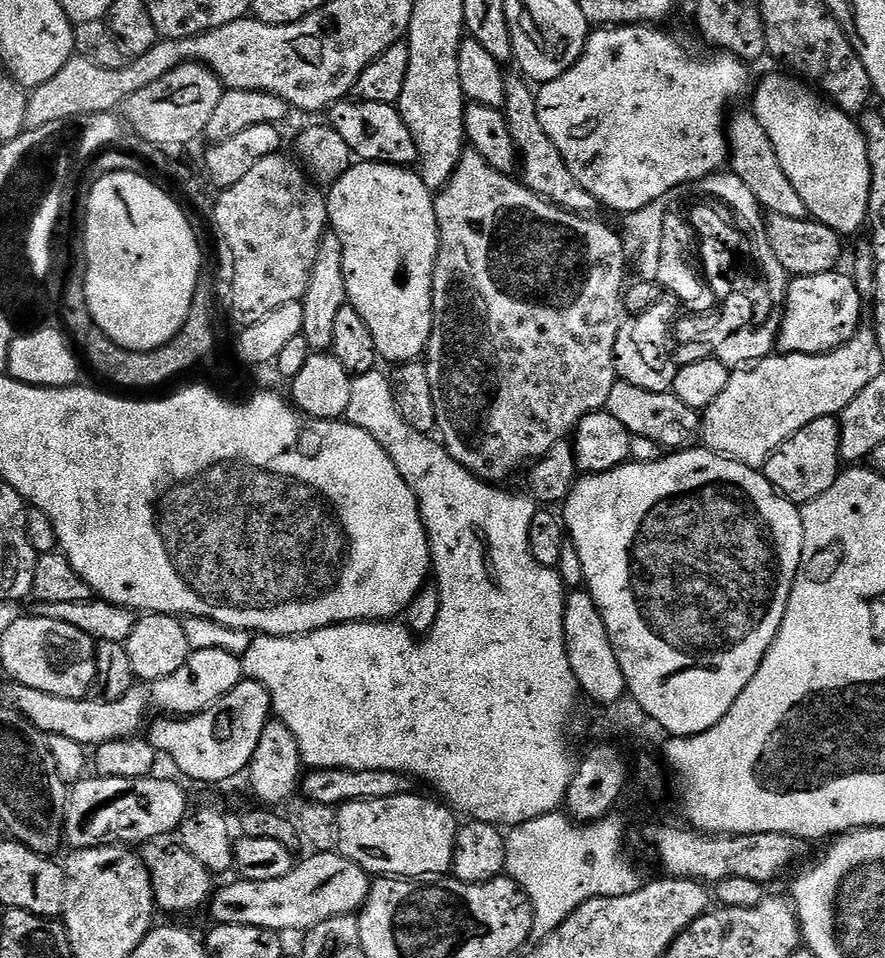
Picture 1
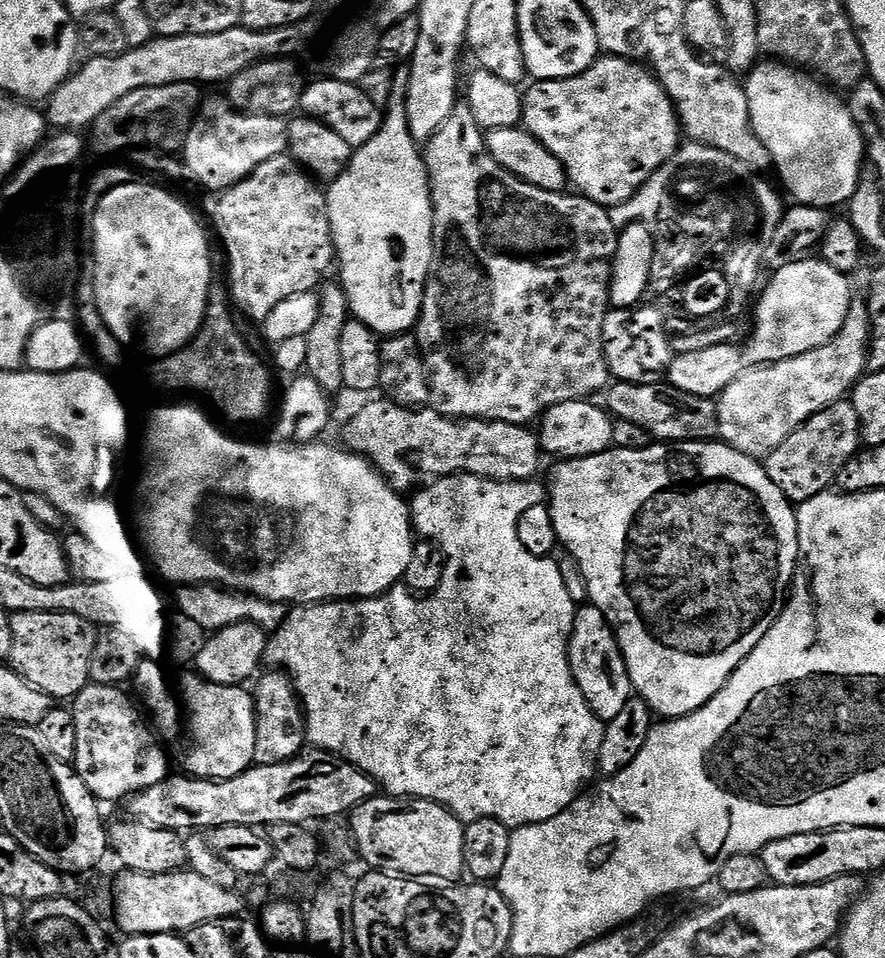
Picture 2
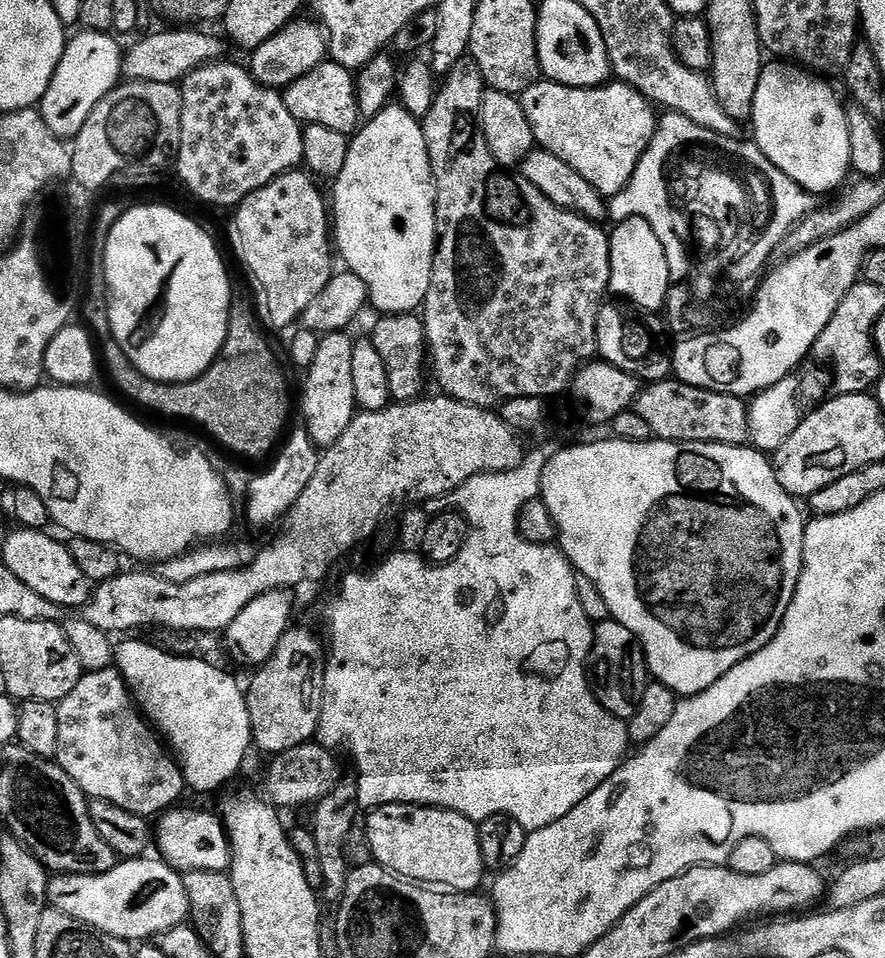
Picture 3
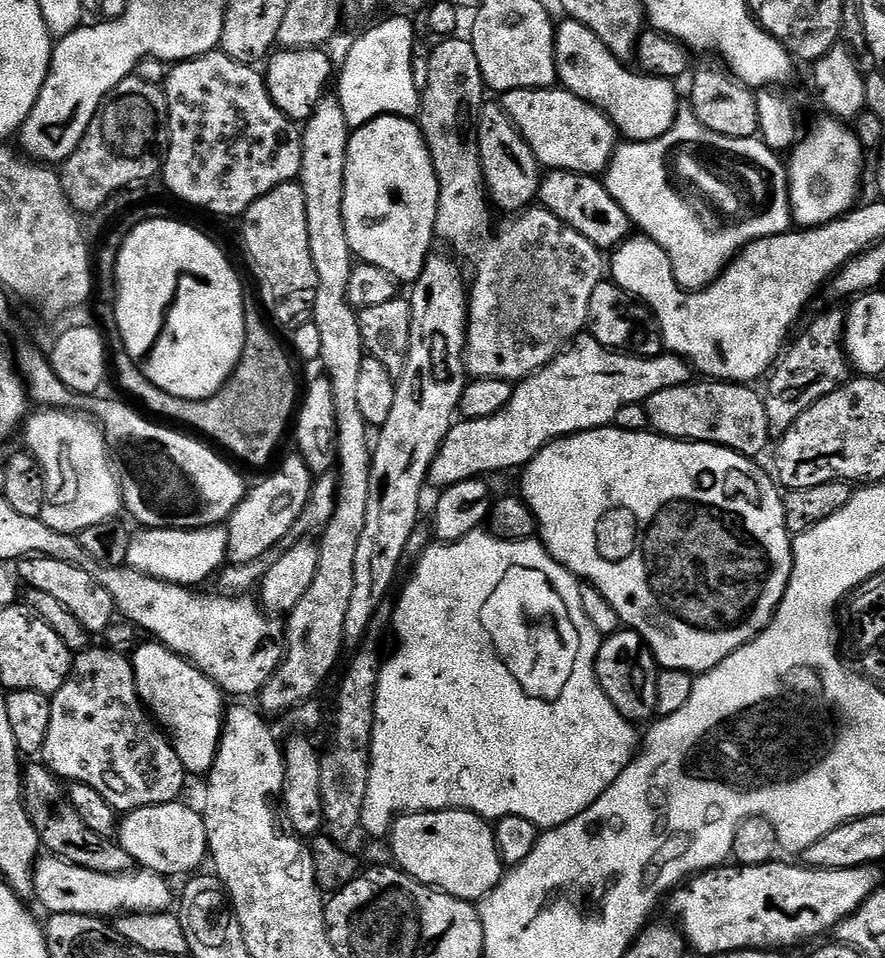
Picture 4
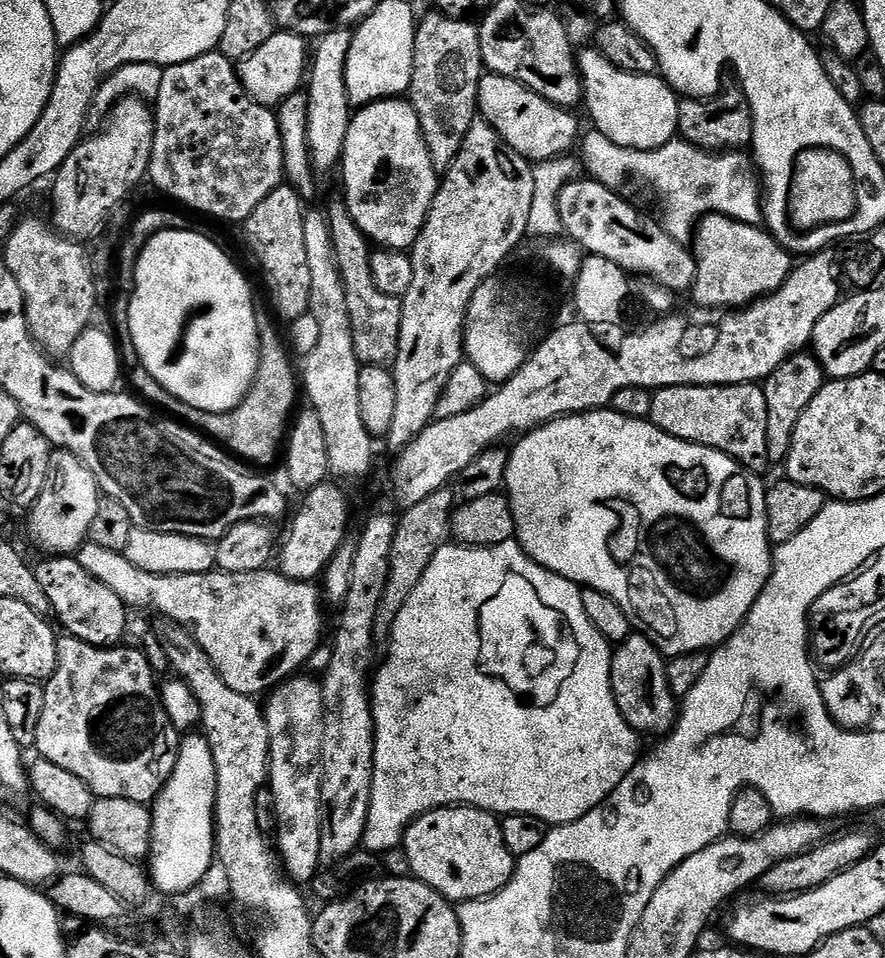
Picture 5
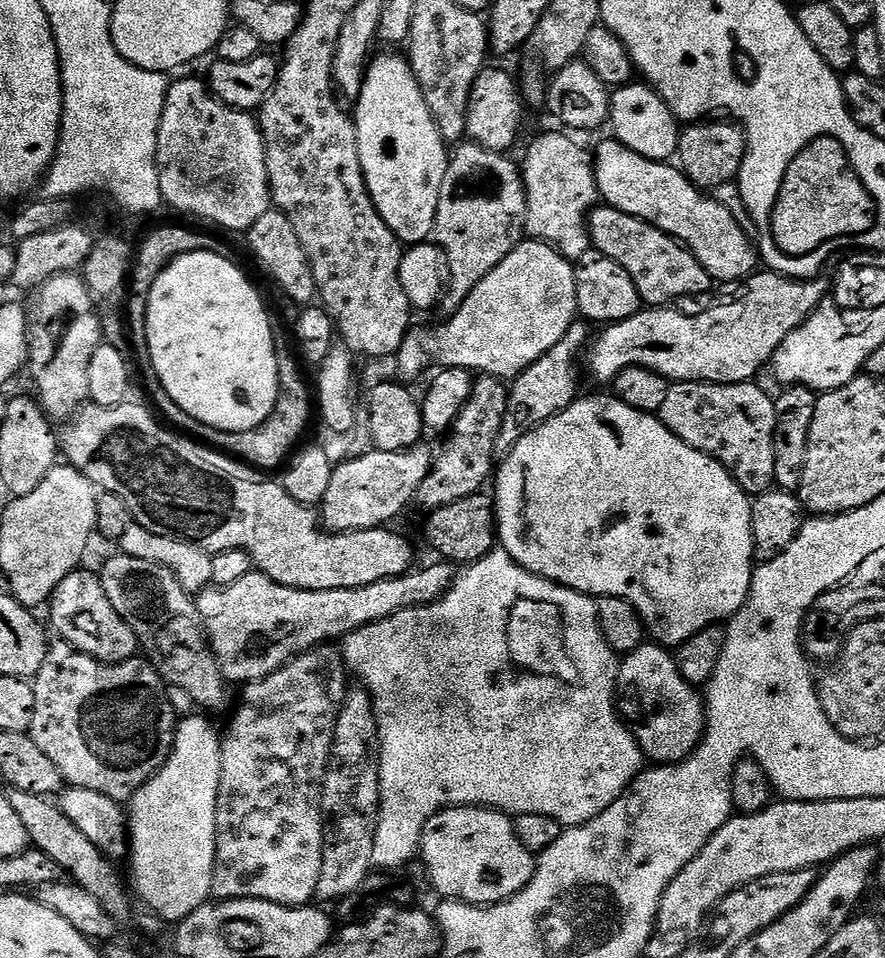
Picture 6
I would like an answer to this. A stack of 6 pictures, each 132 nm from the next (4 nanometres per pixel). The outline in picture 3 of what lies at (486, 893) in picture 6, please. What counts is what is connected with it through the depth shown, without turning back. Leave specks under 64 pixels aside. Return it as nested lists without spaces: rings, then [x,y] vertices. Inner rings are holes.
[[[387,804],[367,813],[372,859],[398,876],[454,892],[476,892],[486,877],[480,829],[460,812],[419,804]]]

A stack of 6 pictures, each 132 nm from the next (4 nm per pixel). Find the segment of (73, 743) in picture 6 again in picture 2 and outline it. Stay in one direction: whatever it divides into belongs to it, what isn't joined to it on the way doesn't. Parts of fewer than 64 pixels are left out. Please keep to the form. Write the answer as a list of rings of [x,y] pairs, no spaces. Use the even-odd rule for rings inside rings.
[[[90,682],[70,704],[74,735],[77,737],[74,741],[74,767],[82,782],[86,782],[88,789],[101,802],[127,801],[138,792],[158,786],[158,782],[167,780],[170,775],[168,756],[160,749],[161,741],[146,723],[141,709],[132,705],[131,698],[124,691],[120,686],[102,686]]]

